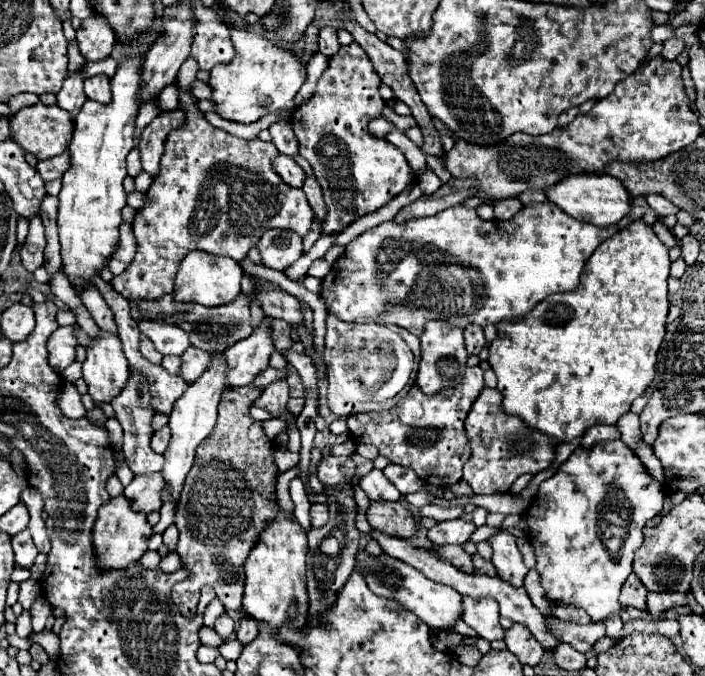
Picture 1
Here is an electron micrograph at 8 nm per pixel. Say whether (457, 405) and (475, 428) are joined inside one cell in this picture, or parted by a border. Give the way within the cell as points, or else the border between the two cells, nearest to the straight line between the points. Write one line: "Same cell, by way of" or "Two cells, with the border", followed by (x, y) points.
Two cells, with the border (462, 480), (463, 466), (469, 459), (469, 454), (471, 454), (470, 442), (465, 432), (465, 420), (476, 397), (480, 395), (485, 386)

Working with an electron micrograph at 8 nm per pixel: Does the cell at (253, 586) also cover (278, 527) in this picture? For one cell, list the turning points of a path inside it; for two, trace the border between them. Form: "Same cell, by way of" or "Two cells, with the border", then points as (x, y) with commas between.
Same cell, by way of (257, 576), (274, 557)

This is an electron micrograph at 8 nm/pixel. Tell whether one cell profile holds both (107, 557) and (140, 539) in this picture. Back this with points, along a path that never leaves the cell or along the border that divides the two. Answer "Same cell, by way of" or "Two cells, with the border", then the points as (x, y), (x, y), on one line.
Same cell, by way of (123, 546)

